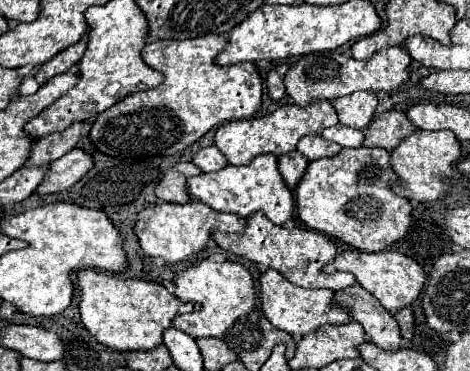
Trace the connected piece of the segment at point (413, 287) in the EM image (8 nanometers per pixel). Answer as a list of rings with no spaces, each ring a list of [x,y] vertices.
[[[343,251],[339,253],[333,263],[323,267],[325,273],[335,273],[335,271],[349,271],[355,275],[357,283],[361,287],[365,287],[365,291],[369,291],[373,297],[377,297],[377,301],[389,311],[395,313],[401,307],[411,305],[425,283],[425,273],[421,269],[421,265],[417,261],[413,261],[411,257],[397,253],[397,251],[381,251],[381,253],[363,253],[363,251]]]

